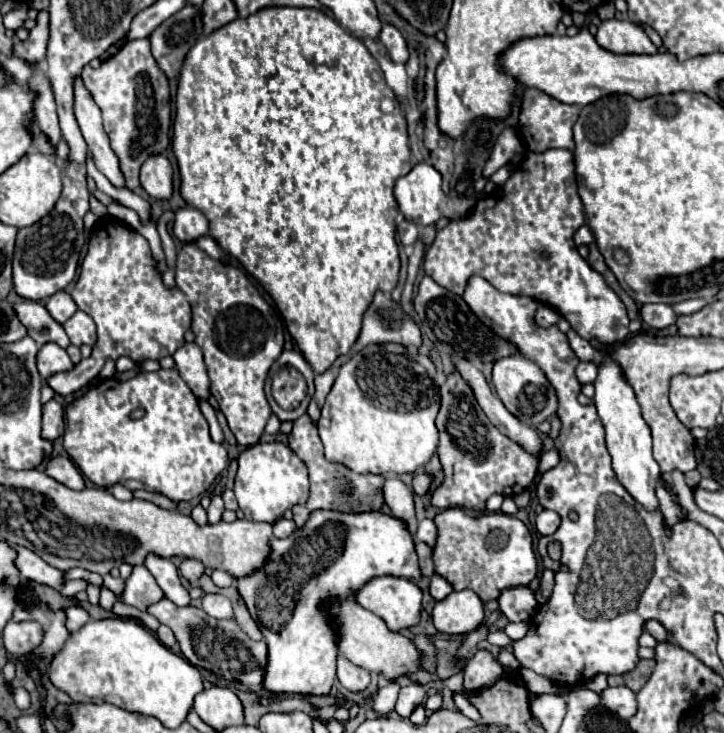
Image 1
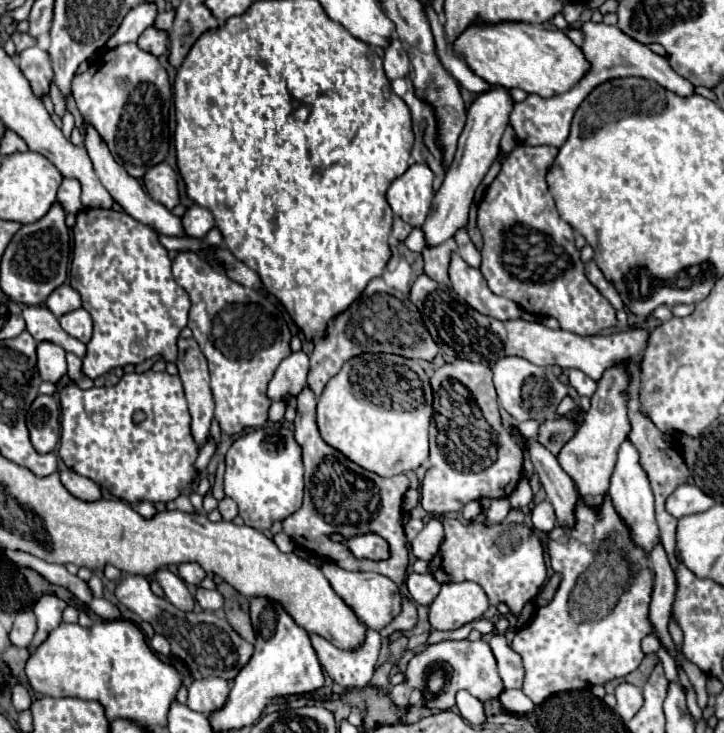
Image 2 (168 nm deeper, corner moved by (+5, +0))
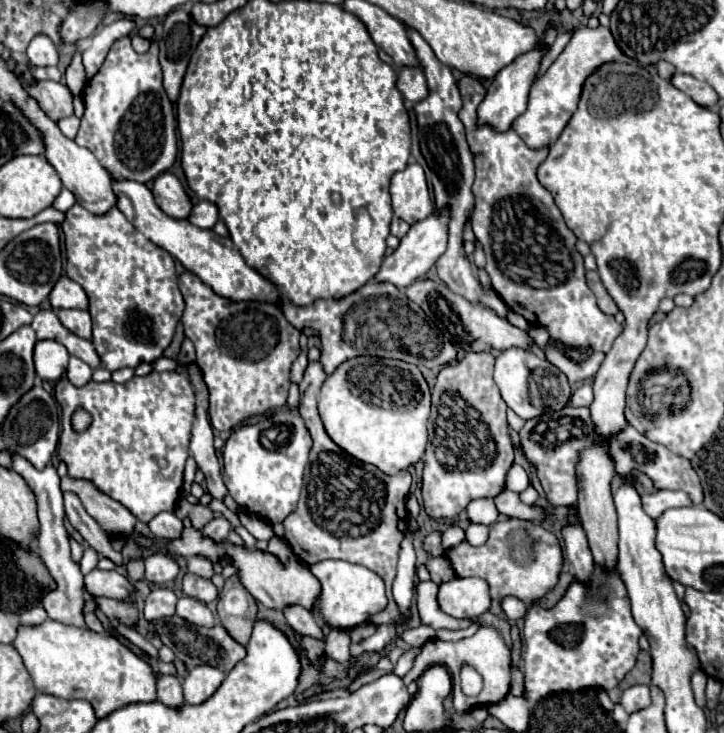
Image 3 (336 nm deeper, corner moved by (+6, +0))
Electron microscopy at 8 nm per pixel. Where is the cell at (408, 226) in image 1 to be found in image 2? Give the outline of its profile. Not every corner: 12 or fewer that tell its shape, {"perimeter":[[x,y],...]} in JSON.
{"perimeter":[[394,215],[392,235],[404,241],[412,227],[406,225],[398,215]]}

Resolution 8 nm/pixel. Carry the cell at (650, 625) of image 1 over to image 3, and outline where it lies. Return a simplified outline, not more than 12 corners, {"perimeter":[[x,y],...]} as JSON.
{"perimeter":[[695,671],[691,677],[695,701],[705,707],[707,675]]}

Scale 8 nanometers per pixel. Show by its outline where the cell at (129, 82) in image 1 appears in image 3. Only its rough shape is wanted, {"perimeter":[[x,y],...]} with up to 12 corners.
{"perimeter":[[157,41],[111,45],[75,143],[115,179],[175,163]]}

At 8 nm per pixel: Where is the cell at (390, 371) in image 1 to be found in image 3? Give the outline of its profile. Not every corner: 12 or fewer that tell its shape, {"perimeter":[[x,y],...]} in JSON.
{"perimeter":[[355,357],[319,415],[341,449],[387,475],[427,447],[417,365]]}

